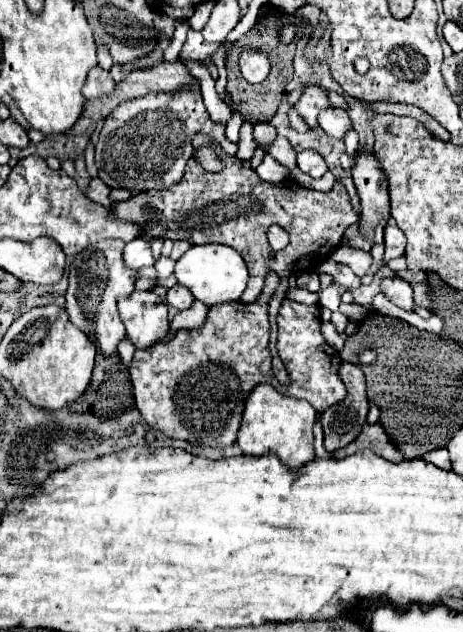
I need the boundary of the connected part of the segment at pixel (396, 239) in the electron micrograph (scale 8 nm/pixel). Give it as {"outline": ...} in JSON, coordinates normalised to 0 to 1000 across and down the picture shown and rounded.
{"outline":[[[857,356],[832,359],[832,413],[866,407],[875,400],[875,372]]]}

